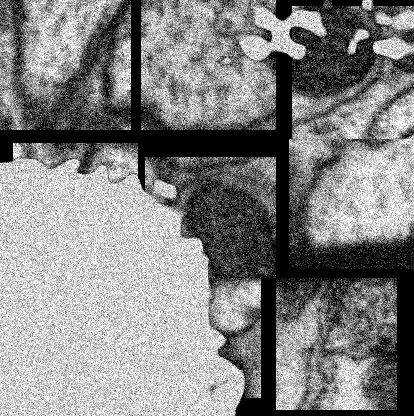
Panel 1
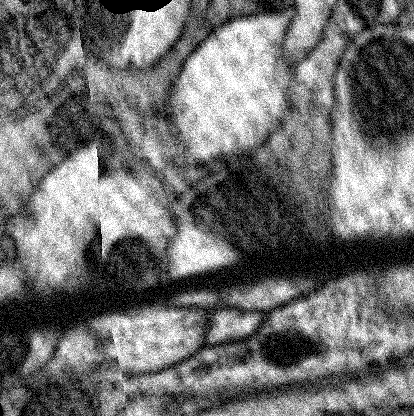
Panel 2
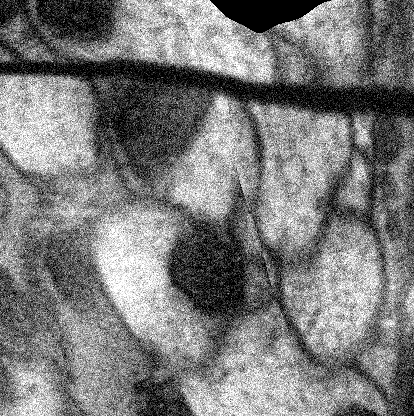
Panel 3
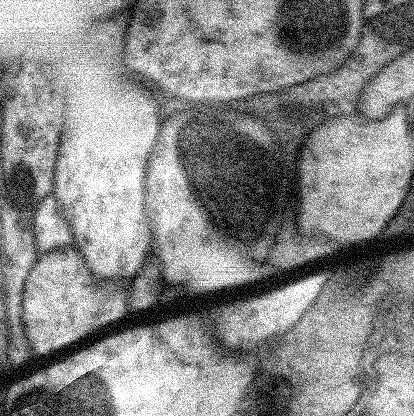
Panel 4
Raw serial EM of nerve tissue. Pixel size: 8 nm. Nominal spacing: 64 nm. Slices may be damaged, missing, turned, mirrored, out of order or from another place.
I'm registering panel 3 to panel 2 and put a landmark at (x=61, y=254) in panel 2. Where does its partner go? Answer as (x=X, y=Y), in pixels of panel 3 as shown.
(x=191, y=337)

